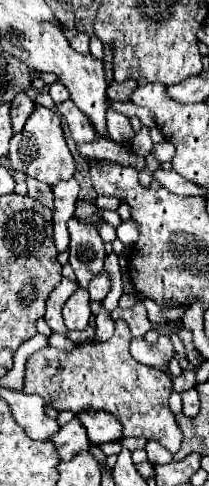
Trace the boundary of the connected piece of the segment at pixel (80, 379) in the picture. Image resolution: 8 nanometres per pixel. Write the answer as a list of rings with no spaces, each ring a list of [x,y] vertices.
[[[115,321],[114,335],[104,343],[92,341],[86,345],[76,345],[70,353],[44,347],[28,359],[22,391],[44,397],[46,403],[58,411],[108,411],[120,419],[124,437],[154,439],[170,453],[176,453],[182,443],[182,431],[168,407],[172,379],[154,367],[138,363],[128,351],[130,341],[132,333],[126,321]]]

